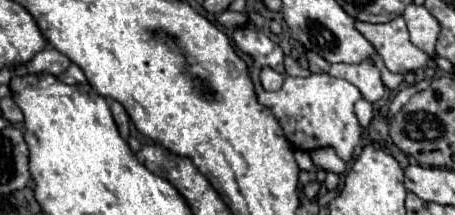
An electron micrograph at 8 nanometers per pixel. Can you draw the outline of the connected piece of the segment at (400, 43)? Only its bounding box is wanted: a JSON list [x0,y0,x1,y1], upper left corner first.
[356,16,430,72]

